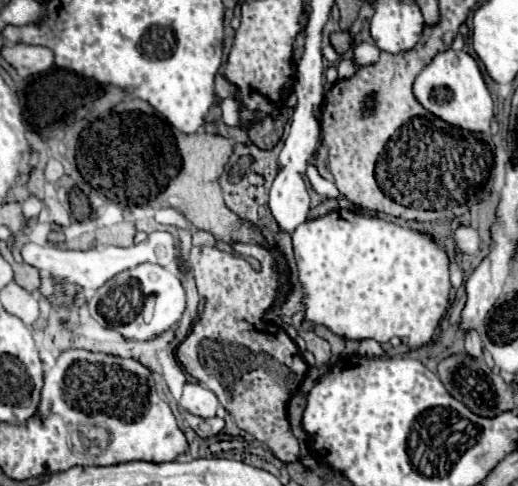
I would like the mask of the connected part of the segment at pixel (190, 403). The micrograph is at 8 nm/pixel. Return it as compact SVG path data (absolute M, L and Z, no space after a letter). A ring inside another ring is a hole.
M187 383L183 387L183 395L179 399L179 405L199 417L215 417L215 411L219 407L217 397L213 395L213 391L205 389L199 383Z

